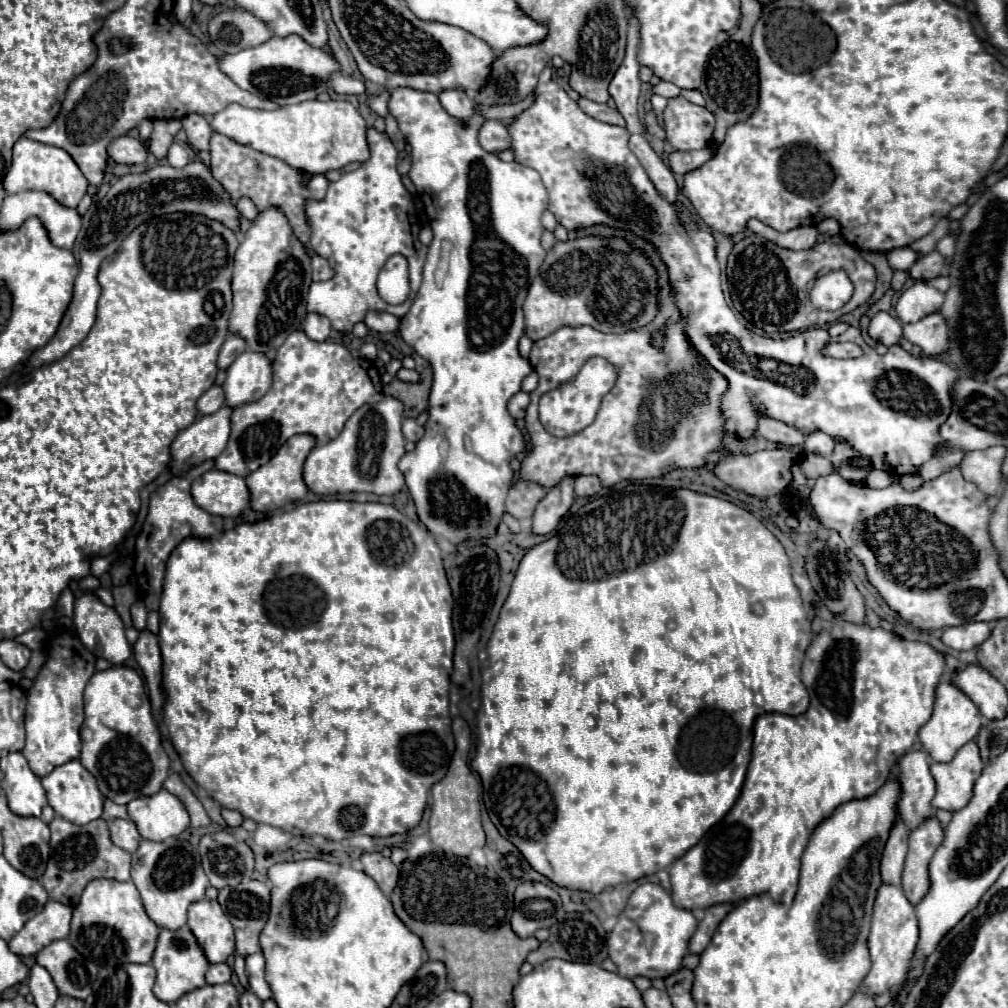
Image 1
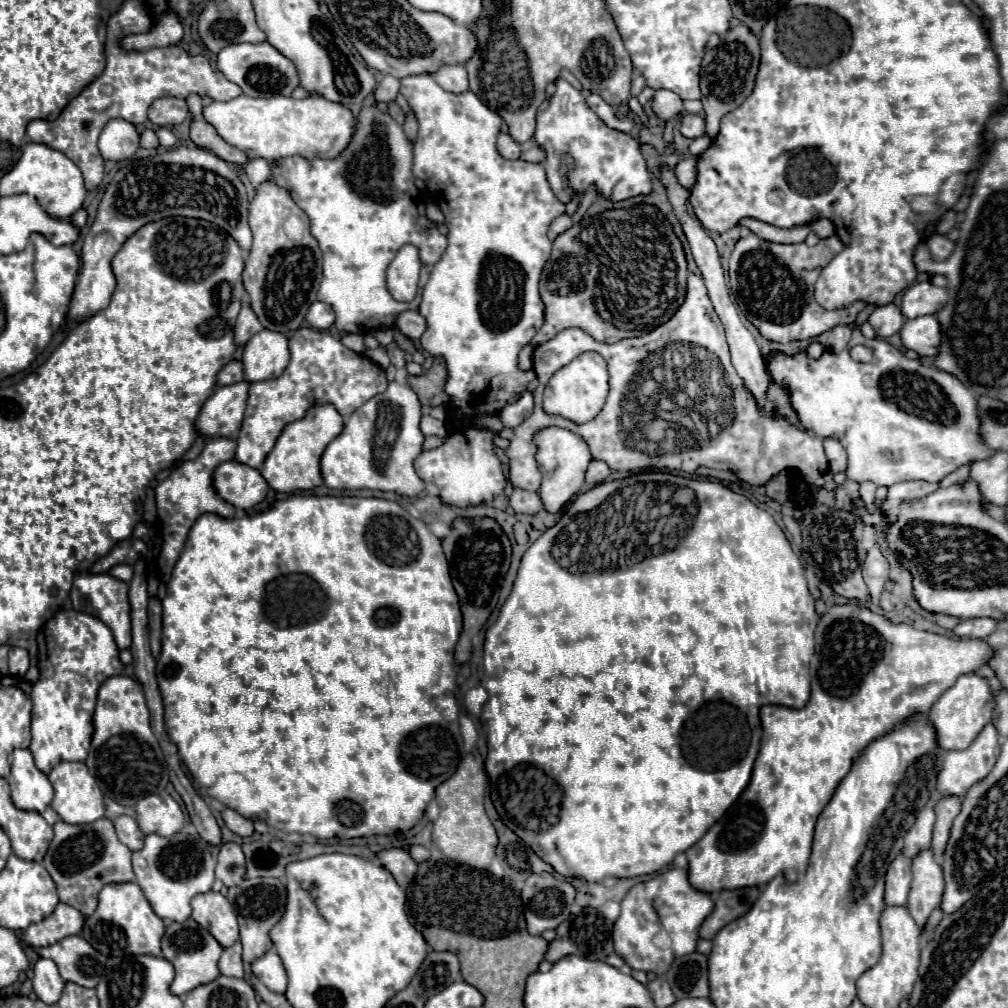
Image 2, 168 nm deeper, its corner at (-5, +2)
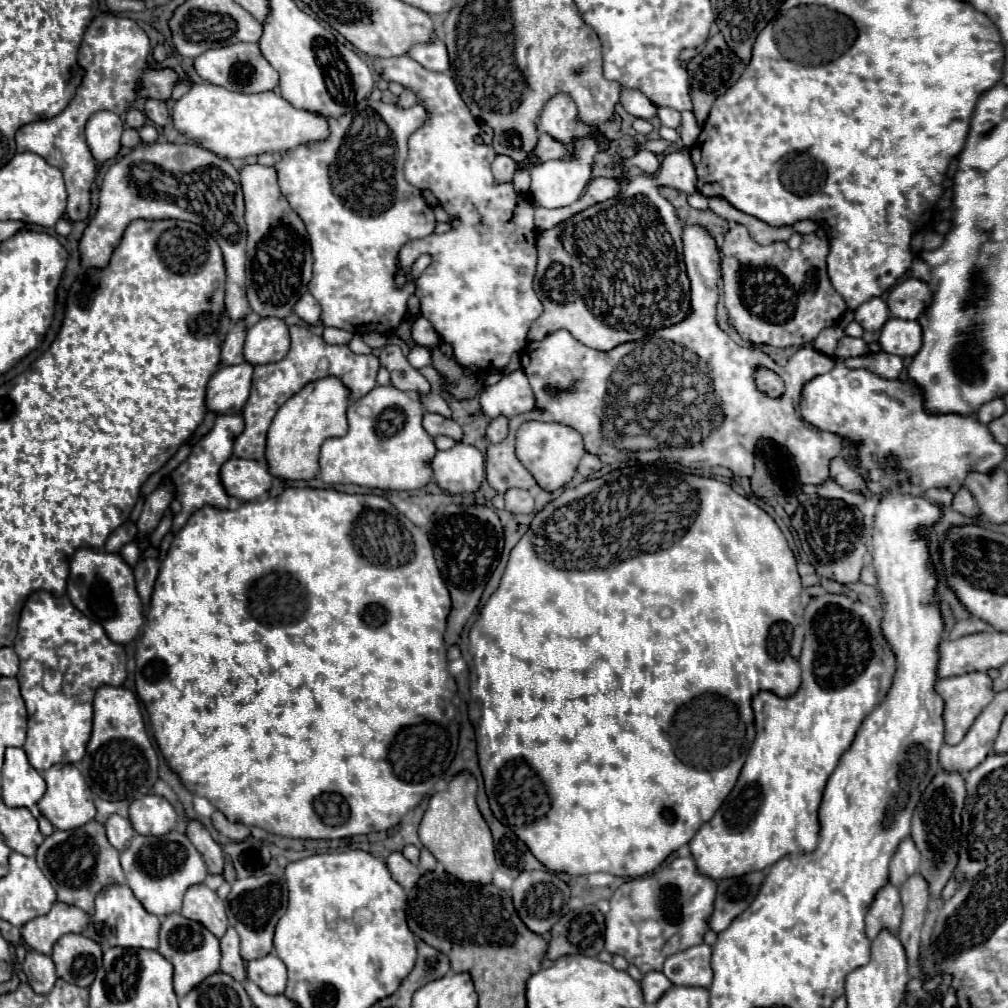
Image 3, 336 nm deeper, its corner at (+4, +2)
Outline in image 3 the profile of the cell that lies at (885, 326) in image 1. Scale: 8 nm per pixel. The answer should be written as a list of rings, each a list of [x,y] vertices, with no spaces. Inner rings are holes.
[[[879,297],[863,303],[863,305],[855,311],[855,321],[857,321],[865,331],[881,331],[881,327],[885,325],[887,319],[889,319],[887,305],[885,305]]]

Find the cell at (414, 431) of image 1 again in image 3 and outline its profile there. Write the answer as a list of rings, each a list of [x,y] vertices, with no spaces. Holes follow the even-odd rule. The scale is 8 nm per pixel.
[[[425,413],[423,415],[423,429],[431,437],[447,435],[447,437],[453,437],[455,441],[463,441],[463,429],[453,419],[445,419],[437,413]]]

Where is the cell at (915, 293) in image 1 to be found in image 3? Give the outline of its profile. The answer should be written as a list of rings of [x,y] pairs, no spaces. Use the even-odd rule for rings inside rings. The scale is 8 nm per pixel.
[[[913,277],[905,279],[903,283],[897,283],[887,297],[891,317],[899,317],[899,319],[919,319],[919,315],[931,303],[933,303],[933,295],[929,285]]]

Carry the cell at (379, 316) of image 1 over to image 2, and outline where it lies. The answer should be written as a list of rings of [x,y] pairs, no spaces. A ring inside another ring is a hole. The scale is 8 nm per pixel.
[[[404,311],[396,319],[396,327],[410,339],[420,339],[426,331],[426,319],[418,311]]]

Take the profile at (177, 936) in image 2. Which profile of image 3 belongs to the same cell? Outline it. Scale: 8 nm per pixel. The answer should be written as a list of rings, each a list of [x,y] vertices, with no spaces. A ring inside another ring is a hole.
[[[181,913],[167,915],[161,923],[159,931],[159,949],[157,949],[175,969],[173,973],[173,989],[177,997],[187,995],[193,987],[197,987],[205,977],[219,971],[219,939],[211,935],[201,923],[185,919]]]

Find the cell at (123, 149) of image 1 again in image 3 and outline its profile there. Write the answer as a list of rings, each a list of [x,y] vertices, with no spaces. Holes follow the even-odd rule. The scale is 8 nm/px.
[[[97,111],[85,125],[87,145],[95,157],[95,161],[103,163],[115,159],[121,149],[121,133],[123,121],[119,115],[111,111]]]

